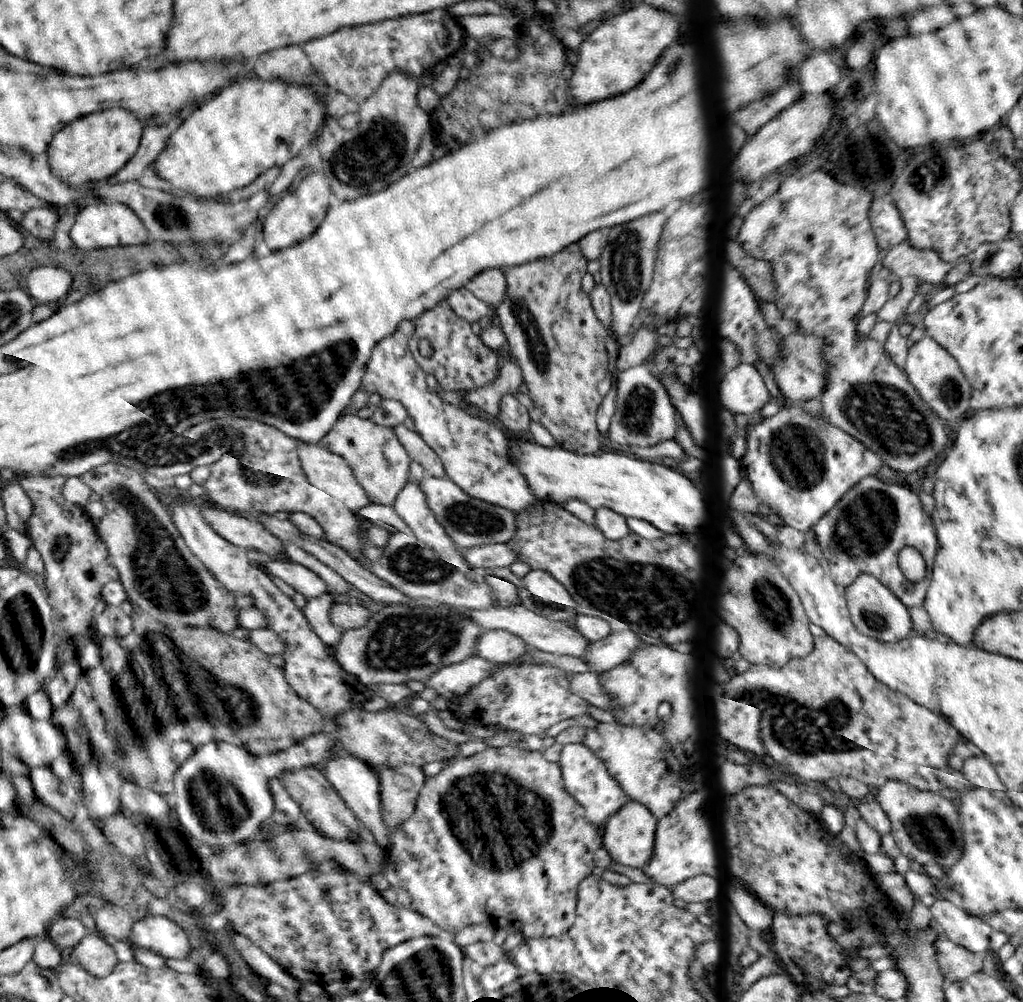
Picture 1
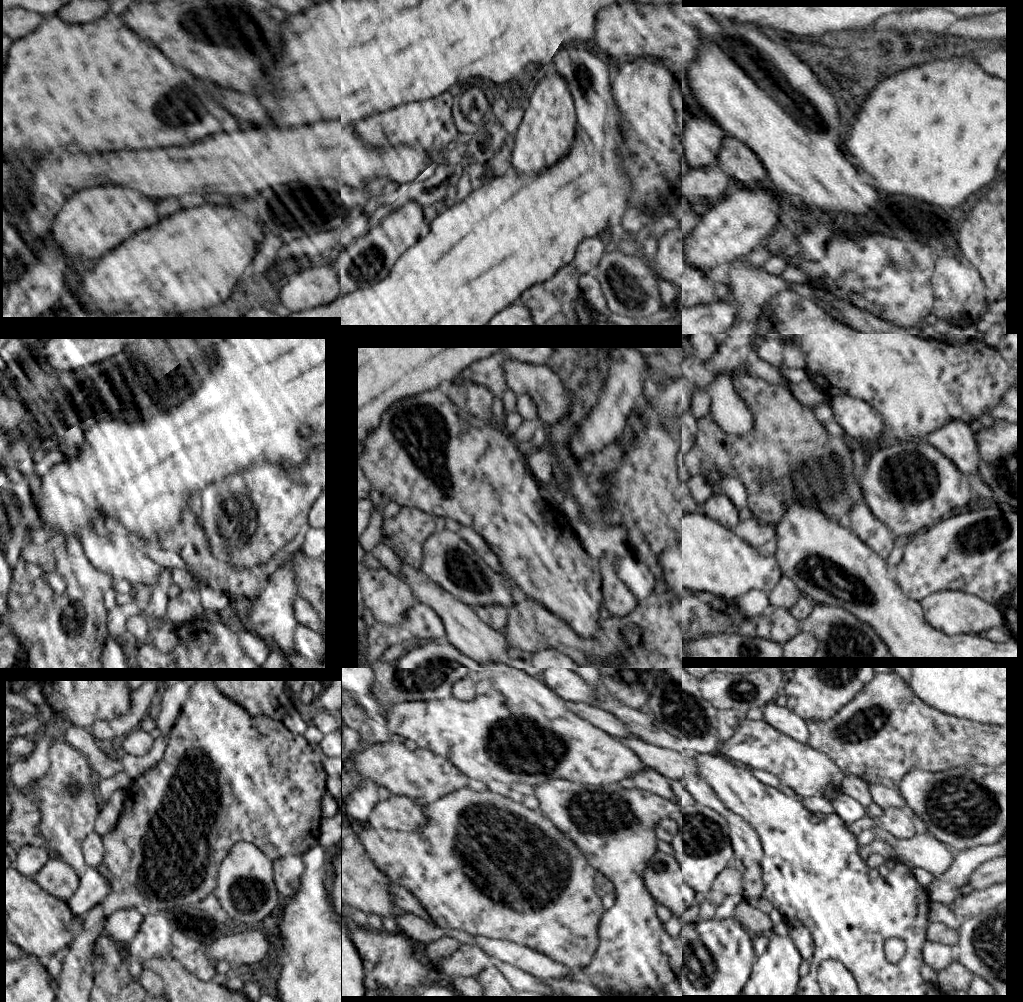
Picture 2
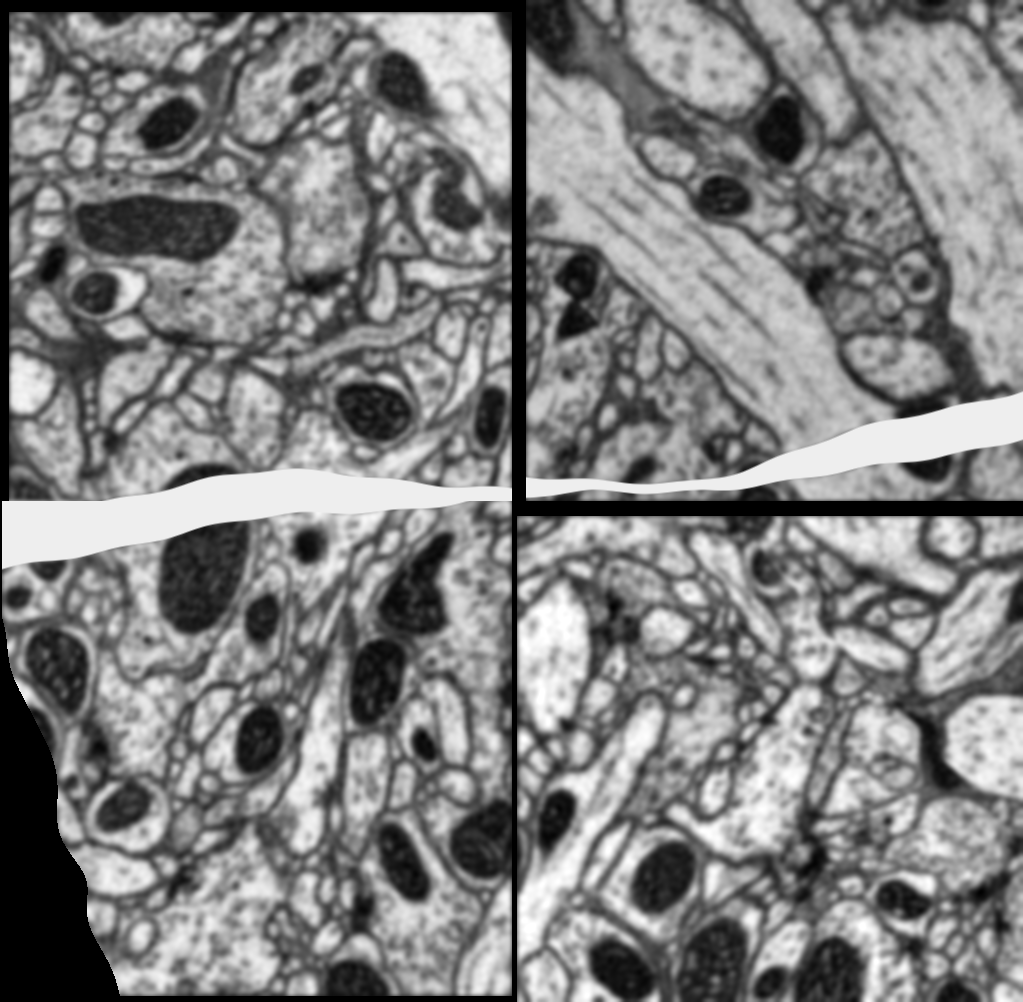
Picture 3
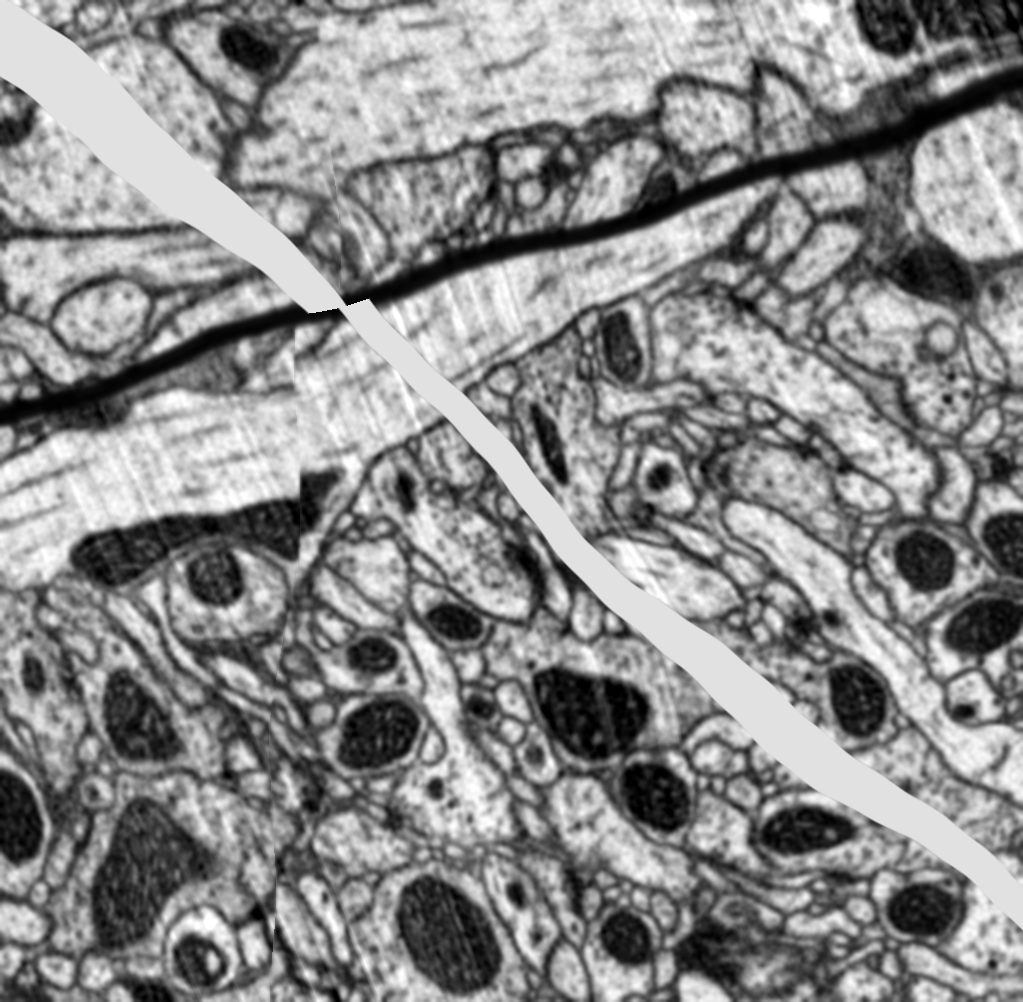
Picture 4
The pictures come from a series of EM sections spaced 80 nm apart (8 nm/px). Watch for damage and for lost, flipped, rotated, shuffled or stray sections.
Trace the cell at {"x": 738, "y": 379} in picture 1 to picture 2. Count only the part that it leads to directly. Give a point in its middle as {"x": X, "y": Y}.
{"x": 858, "y": 420}

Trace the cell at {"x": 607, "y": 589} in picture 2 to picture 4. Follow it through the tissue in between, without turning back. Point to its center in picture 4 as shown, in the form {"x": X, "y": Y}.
{"x": 566, "y": 452}

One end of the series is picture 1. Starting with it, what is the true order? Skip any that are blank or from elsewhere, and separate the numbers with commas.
1, 4, 3, 2

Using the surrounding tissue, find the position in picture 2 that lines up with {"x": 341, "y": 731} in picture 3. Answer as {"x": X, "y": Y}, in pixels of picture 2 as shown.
{"x": 719, "y": 756}

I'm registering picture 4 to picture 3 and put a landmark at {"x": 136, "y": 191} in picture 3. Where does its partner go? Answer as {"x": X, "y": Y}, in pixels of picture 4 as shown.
{"x": 85, "y": 888}

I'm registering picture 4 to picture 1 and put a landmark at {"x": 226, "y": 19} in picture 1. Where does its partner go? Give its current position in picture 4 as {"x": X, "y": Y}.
{"x": 263, "y": 161}

